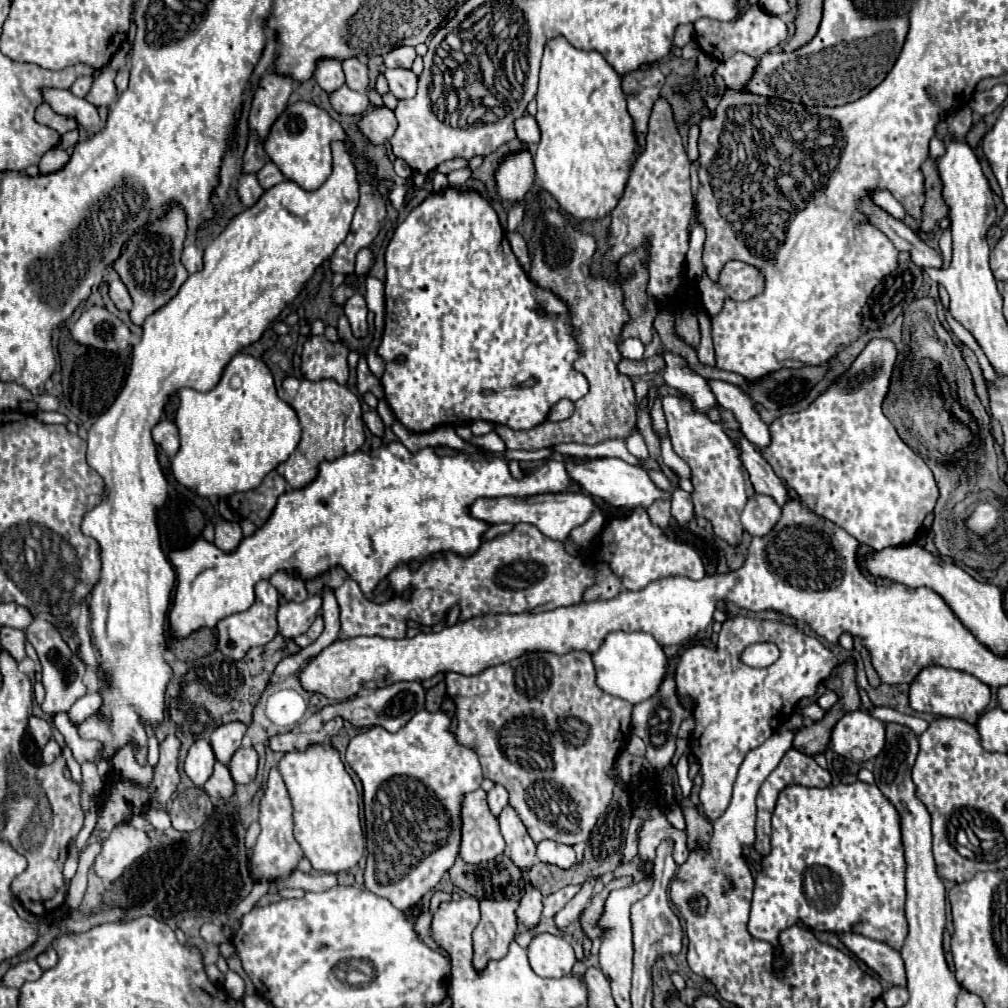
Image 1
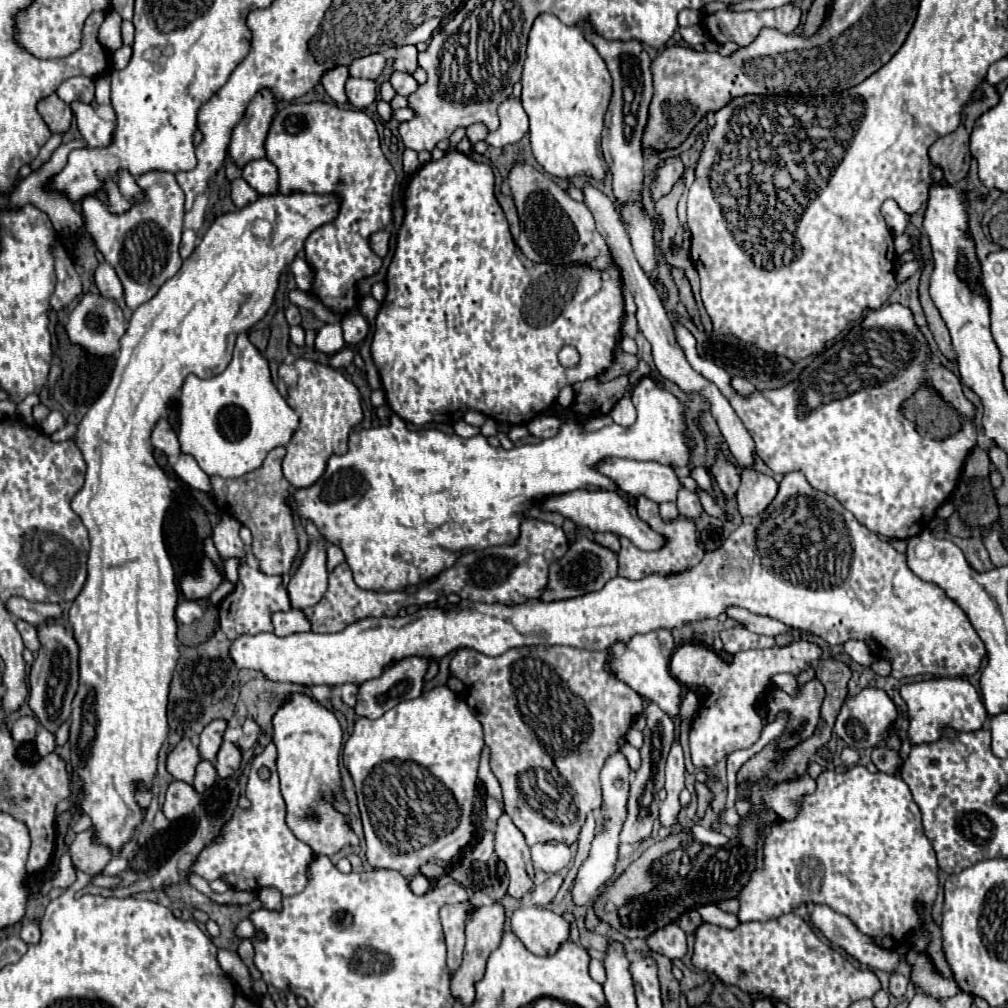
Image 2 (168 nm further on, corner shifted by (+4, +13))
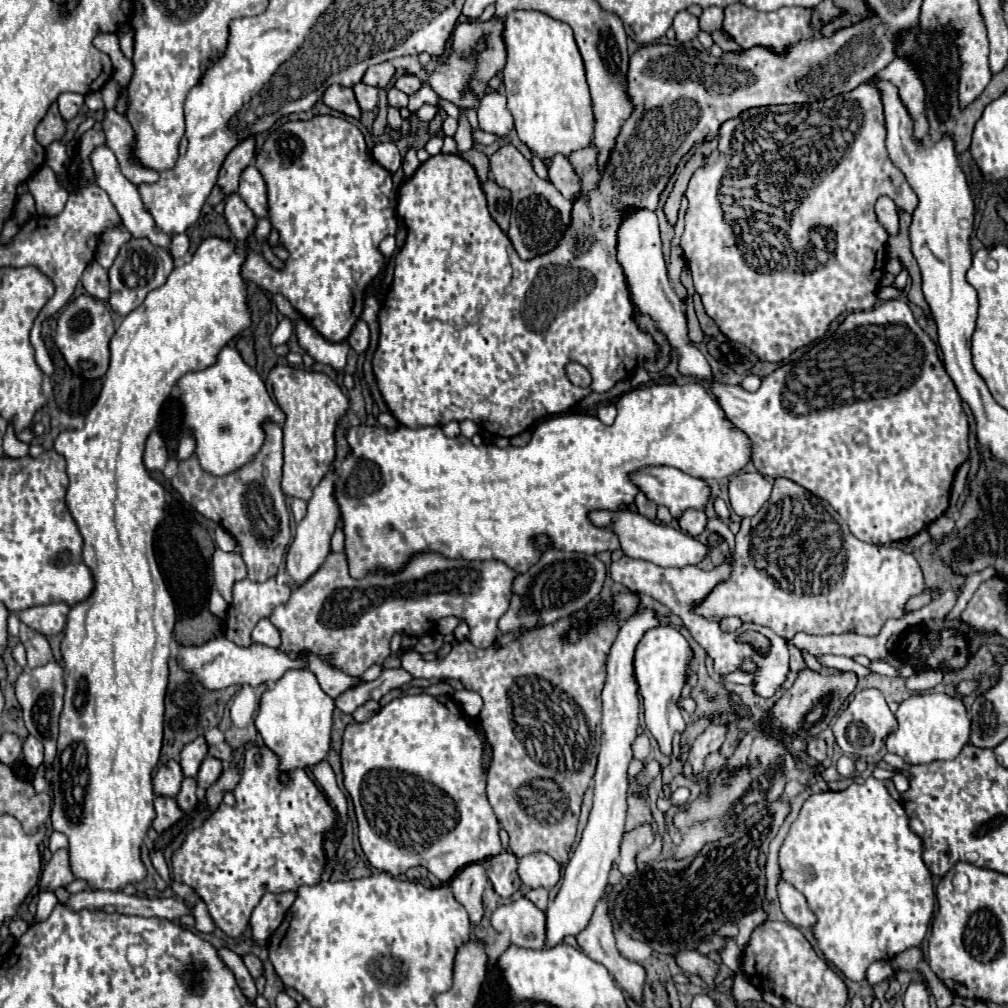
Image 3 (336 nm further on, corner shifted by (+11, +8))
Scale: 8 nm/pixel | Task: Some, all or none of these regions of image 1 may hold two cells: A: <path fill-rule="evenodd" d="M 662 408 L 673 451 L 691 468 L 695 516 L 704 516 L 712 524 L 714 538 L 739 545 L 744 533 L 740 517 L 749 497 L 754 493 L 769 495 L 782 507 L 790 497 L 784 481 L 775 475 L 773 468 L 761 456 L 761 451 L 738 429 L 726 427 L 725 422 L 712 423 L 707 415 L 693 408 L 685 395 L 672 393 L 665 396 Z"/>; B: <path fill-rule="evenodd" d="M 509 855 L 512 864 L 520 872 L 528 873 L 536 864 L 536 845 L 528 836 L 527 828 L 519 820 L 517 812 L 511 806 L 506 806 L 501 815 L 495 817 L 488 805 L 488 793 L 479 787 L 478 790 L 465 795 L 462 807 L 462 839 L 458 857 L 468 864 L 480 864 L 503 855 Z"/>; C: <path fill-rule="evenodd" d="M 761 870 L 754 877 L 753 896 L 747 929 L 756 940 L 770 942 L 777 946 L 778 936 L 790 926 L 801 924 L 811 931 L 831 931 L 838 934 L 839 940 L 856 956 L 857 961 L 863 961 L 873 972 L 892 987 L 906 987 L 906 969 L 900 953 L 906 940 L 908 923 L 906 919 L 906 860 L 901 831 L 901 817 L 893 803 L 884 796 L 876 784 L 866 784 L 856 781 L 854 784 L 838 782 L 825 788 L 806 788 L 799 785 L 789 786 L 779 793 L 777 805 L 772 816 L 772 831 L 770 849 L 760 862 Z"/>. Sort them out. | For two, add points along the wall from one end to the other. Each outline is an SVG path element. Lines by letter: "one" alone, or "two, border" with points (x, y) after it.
A: two, border (725, 426), (723, 431), (735, 445), (739, 463), (745, 472), (746, 479), (755, 492)
B: two, border (498, 817), (499, 833), (504, 839), (505, 851)
C: two, border (837, 933), (845, 930), (854, 931), (872, 939), (883, 941), (899, 951)

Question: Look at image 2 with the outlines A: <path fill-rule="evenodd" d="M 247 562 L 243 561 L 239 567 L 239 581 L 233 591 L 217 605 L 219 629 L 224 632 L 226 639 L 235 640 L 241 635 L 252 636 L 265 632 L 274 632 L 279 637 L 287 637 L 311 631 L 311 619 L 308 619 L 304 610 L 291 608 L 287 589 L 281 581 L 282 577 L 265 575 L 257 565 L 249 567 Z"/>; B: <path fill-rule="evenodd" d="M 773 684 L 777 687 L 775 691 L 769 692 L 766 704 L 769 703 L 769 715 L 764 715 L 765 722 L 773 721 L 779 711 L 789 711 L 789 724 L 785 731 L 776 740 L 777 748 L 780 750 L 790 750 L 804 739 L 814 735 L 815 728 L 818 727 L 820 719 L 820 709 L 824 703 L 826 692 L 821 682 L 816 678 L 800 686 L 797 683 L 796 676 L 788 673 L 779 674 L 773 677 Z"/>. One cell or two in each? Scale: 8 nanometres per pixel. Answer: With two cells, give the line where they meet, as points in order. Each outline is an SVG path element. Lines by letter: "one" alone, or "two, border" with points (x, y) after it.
A: two, border (291, 609), (277, 611), (271, 617), (274, 631)
B: two, border (800, 686), (798, 693), (794, 696), (777, 688)

